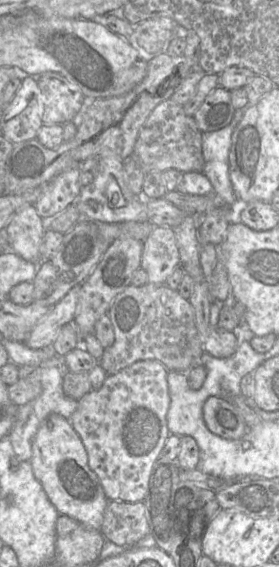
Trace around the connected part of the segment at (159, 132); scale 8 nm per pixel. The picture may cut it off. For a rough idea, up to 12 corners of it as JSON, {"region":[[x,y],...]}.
{"region":[[159,103],[133,156],[143,170],[203,172],[202,132]]}

